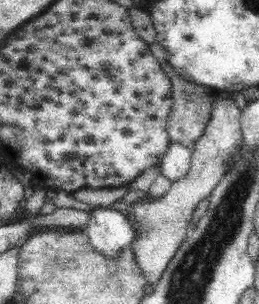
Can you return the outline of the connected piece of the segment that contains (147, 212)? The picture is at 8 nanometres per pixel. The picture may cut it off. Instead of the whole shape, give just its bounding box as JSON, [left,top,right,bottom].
[112,97,242,285]

